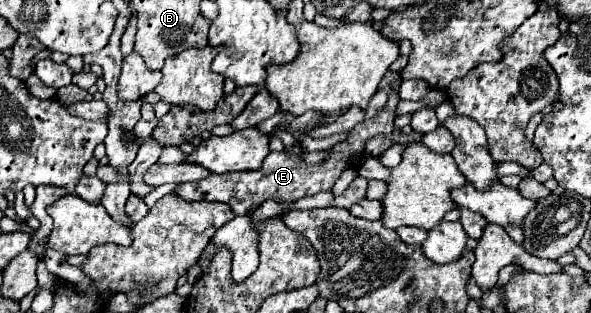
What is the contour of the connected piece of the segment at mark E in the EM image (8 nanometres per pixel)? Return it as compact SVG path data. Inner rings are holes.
M387 72L379 84L379 88L385 88L387 84L393 86L393 92L385 104L385 108L373 116L371 120L365 120L361 124L357 124L351 132L349 132L349 140L337 144L331 148L329 158L323 164L315 164L309 166L305 164L299 156L291 156L289 152L269 152L269 156L263 160L261 168L257 170L245 170L245 172L231 172L231 174L215 174L215 176L207 176L205 180L199 182L185 182L179 184L177 190L173 194L181 196L183 200L215 200L215 202L225 202L231 206L231 210L239 216L243 214L251 214L261 202L265 200L275 200L275 202L295 202L299 198L305 196L315 196L319 192L331 190L335 180L341 176L341 172L349 166L349 160L355 156L361 156L365 152L365 140L377 134L389 134L393 132L393 120L395 120L395 106L399 102L399 94L397 88L401 84L401 76L395 72Z

